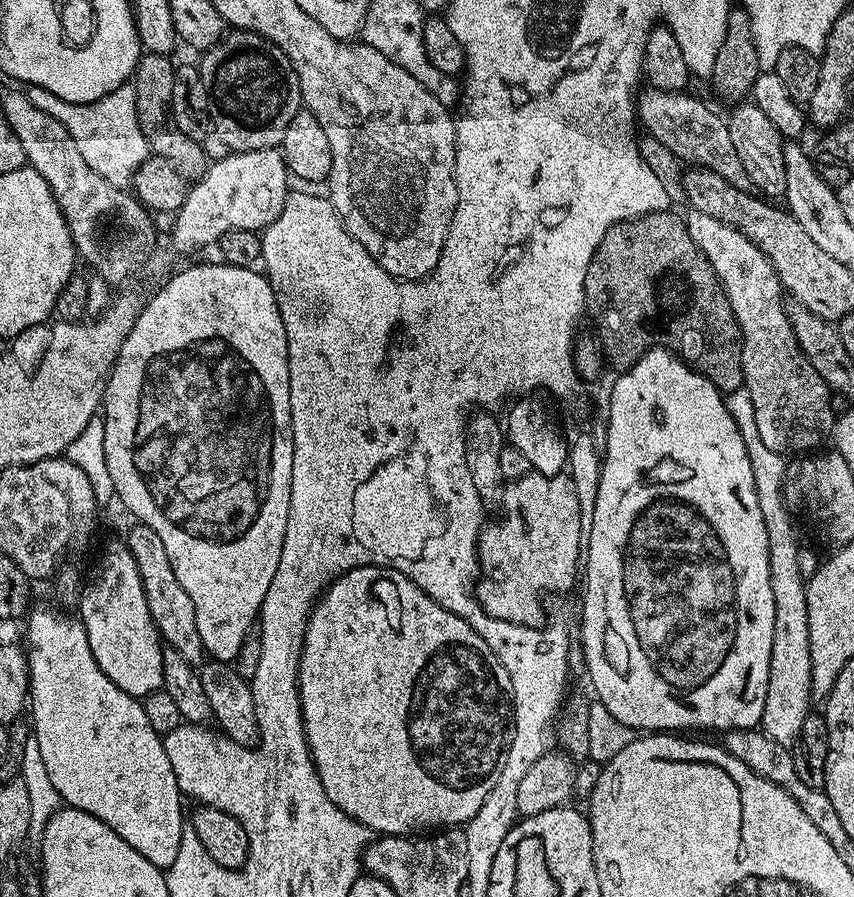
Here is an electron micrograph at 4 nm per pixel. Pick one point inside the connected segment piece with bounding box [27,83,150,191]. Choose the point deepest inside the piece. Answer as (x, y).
(106, 131)

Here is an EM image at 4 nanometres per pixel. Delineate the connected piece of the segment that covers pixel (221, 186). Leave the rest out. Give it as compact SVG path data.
M279 147L224 154L221 160L213 159L204 177L208 180L208 236L203 243L215 245L228 231L252 231L259 233L268 228L287 206L290 187L288 161Z

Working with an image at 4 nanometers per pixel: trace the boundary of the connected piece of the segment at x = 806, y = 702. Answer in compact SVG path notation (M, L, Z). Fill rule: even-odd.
M778 642L772 647L770 682L768 683L768 697L762 724L767 734L773 736L778 743L788 749L792 749L798 742L802 734L802 726L813 711L811 670L811 652L807 643L784 644L784 642Z

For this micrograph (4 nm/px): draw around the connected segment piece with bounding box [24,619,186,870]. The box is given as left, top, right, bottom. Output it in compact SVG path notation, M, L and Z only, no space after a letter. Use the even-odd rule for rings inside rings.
M78 619L75 624L40 624L40 628L24 628L24 641L28 662L28 678L29 678L29 705L30 712L32 708L32 716L30 722L32 725L32 736L34 739L34 748L39 760L44 762L45 774L52 783L52 788L61 798L61 801L69 808L77 808L85 811L86 814L92 814L94 818L100 819L118 834L119 838L124 838L126 842L138 850L143 858L148 859L154 866L161 870L167 870L174 858L177 857L178 846L182 840L183 830L186 827L186 812L184 816L184 808L180 805L182 801L182 793L174 770L170 766L170 758L164 749L164 741L162 736L155 732L154 727L150 726L150 721L146 716L146 710L143 703L137 697L126 694L120 687L114 685L114 682L106 678L106 674L101 667L98 666L97 660L90 650L89 638L86 636L84 623Z

